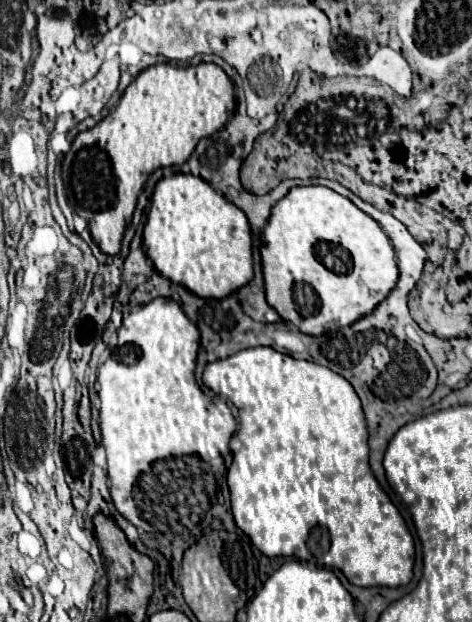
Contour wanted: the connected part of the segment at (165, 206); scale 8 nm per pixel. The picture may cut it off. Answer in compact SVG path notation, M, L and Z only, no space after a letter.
M174 174L156 184L142 240L154 268L200 298L226 298L254 276L252 236L244 212L192 174Z

